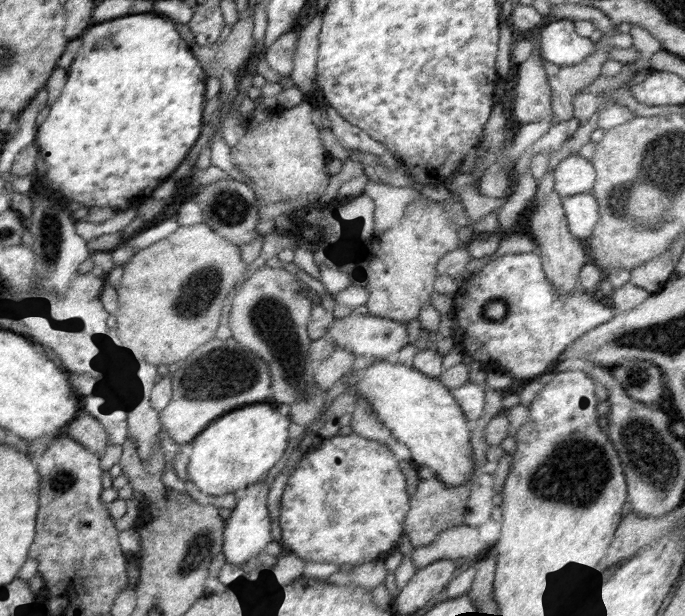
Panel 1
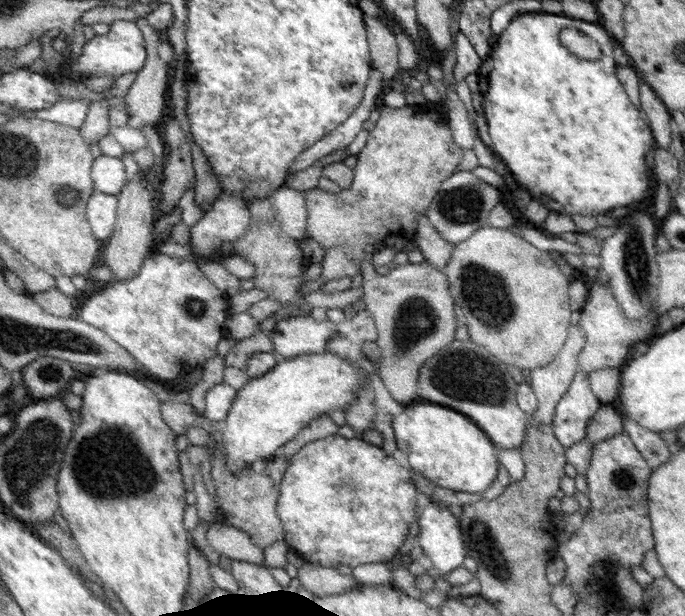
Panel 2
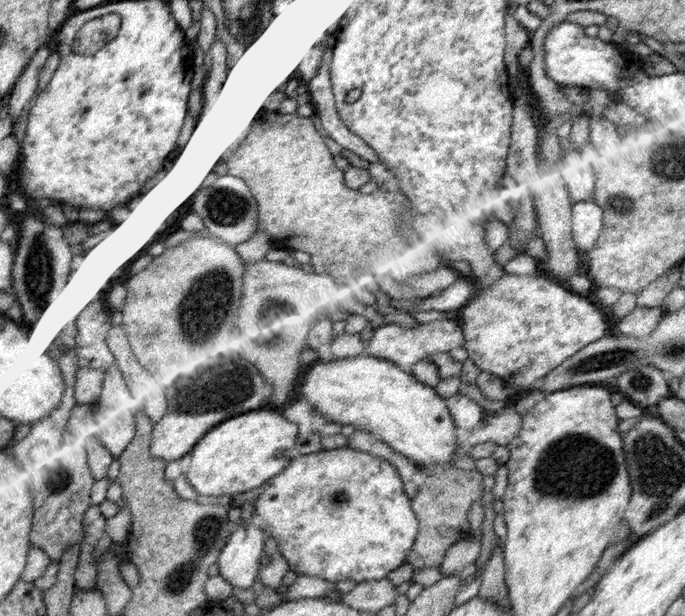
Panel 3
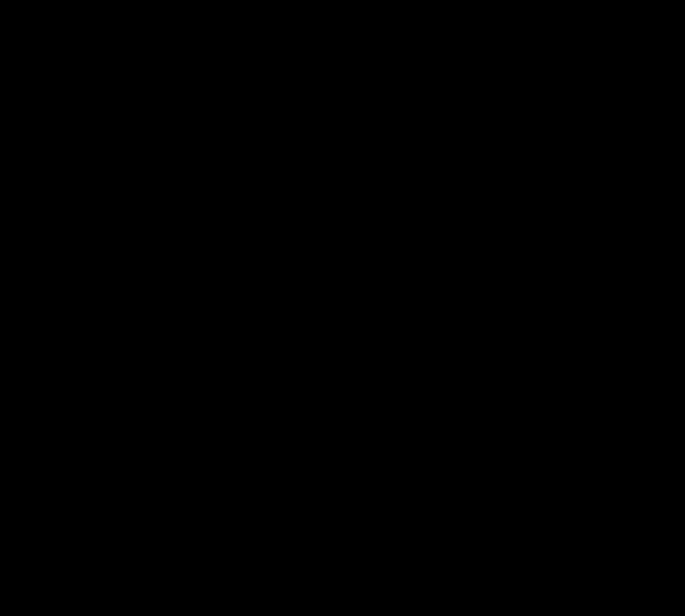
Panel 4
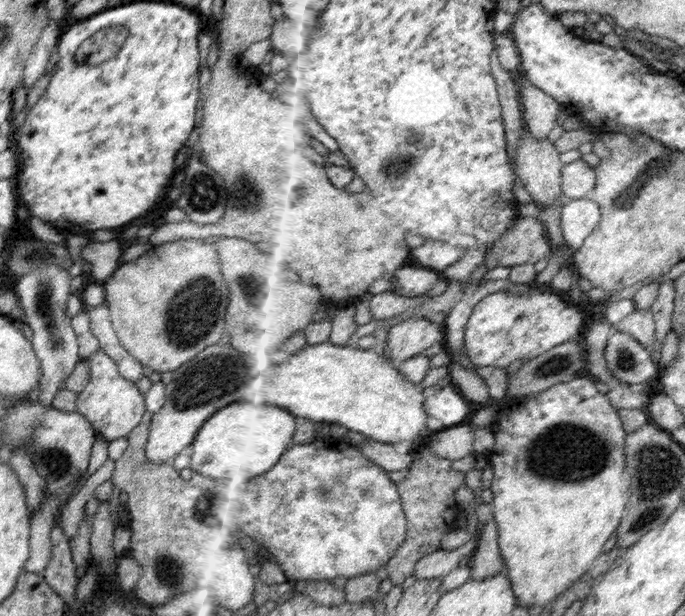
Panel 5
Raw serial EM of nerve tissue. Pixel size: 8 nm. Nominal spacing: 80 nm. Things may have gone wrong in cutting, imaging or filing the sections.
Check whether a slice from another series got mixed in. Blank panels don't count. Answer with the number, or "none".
none

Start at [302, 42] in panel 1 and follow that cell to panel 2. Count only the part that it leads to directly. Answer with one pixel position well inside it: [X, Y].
[384, 47]

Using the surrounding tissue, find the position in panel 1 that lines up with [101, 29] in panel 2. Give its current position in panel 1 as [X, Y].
[583, 29]

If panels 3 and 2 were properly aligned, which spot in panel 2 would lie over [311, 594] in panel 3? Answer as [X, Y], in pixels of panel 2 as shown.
[378, 583]

